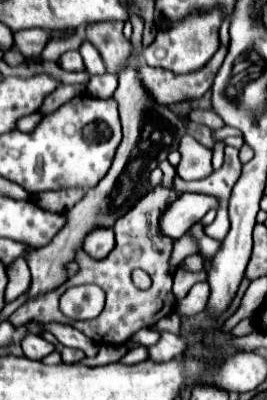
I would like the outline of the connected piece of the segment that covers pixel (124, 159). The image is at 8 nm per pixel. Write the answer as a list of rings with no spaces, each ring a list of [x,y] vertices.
[[[108,20],[108,24],[88,24],[86,38],[98,48],[98,52],[100,52],[100,56],[106,64],[106,70],[120,74],[120,82],[118,82],[118,88],[114,92],[114,100],[118,102],[118,108],[120,108],[124,138],[120,142],[120,148],[116,150],[116,156],[114,156],[112,166],[106,172],[106,176],[96,186],[92,186],[84,194],[84,198],[74,204],[72,210],[68,210],[70,212],[68,222],[54,236],[54,240],[44,248],[24,252],[24,258],[26,258],[28,268],[32,272],[30,296],[58,288],[60,284],[66,282],[68,272],[66,272],[64,264],[74,260],[76,250],[82,248],[84,236],[92,228],[98,228],[98,226],[112,228],[112,224],[152,188],[148,184],[150,170],[154,170],[160,160],[166,160],[168,152],[178,148],[178,142],[184,134],[192,134],[198,142],[202,142],[208,148],[214,146],[212,132],[206,126],[198,126],[194,122],[184,126],[176,112],[172,112],[168,106],[158,106],[148,96],[148,92],[144,90],[144,86],[138,78],[138,72],[136,72],[138,58],[130,58],[130,42],[122,34],[122,24],[116,24],[116,20]]]

